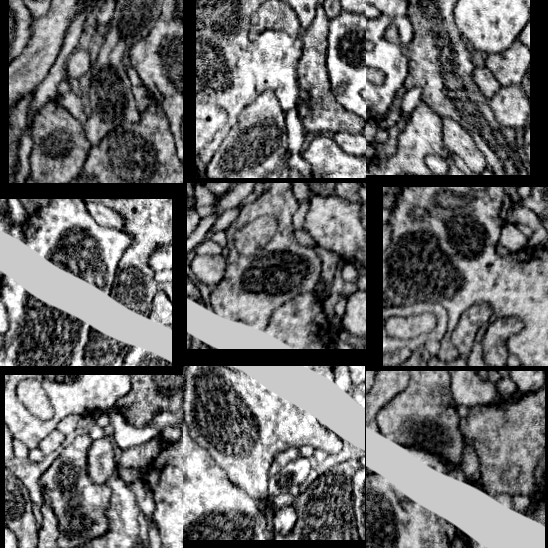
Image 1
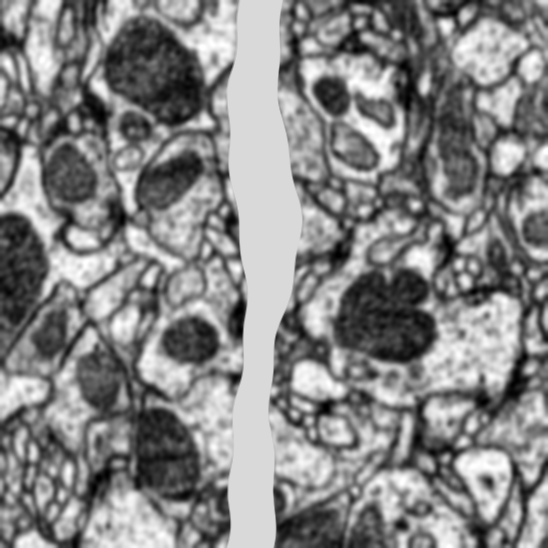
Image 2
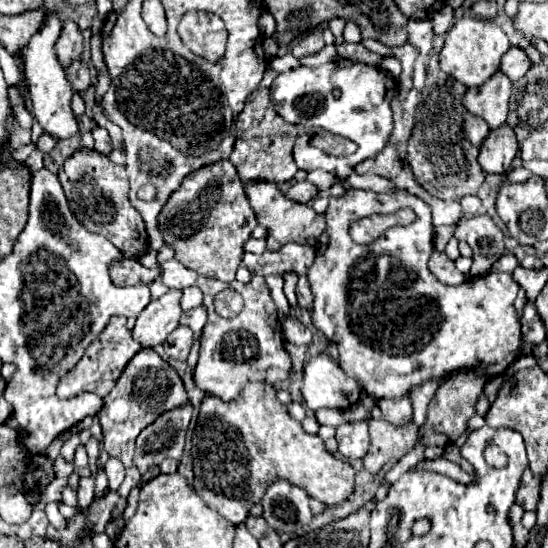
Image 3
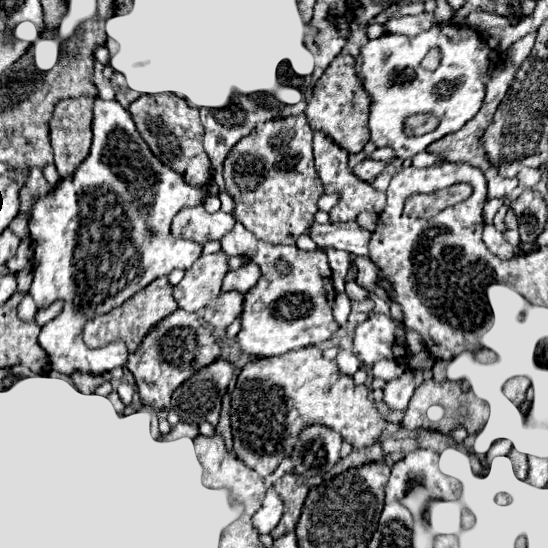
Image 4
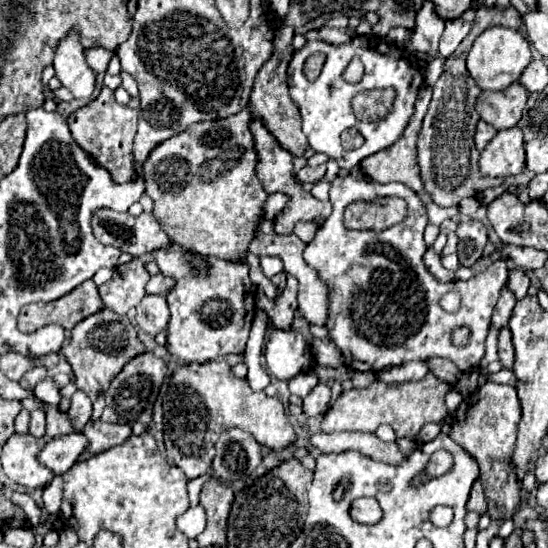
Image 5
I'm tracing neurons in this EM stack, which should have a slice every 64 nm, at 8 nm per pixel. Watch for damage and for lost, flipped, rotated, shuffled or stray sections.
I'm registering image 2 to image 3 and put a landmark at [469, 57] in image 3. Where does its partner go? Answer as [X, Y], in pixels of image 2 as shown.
[485, 57]

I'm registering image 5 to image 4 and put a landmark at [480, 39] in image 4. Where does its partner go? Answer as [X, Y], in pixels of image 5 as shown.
[397, 58]

